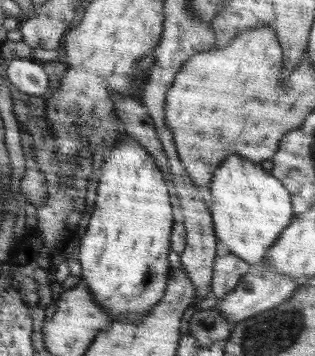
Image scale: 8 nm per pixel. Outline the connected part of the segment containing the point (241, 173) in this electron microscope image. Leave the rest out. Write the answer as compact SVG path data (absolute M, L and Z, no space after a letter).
M240 156L225 158L211 180L209 211L213 218L213 229L218 241L237 257L250 264L264 264L267 250L275 244L282 231L293 219L293 208L289 190L272 174L261 167L261 162L252 162Z

